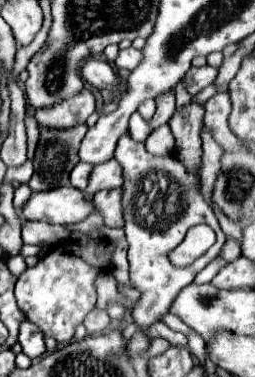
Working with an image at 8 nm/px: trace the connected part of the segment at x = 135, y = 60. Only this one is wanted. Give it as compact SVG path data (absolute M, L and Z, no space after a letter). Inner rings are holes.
M129 47L129 49L121 49L121 51L119 51L119 55L117 55L117 59L115 59L115 65L117 65L119 69L129 69L129 71L133 71L133 69L139 65L139 61L141 61L141 51L135 49L135 47Z

